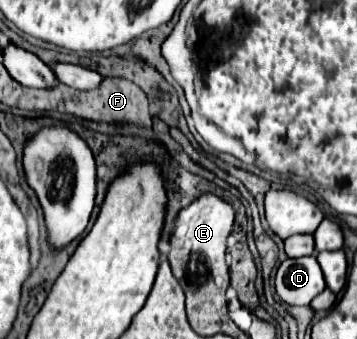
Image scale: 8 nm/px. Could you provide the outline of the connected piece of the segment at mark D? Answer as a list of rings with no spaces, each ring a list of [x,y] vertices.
[[[287,258],[277,268],[275,290],[287,306],[309,306],[311,300],[327,288],[317,258]]]

